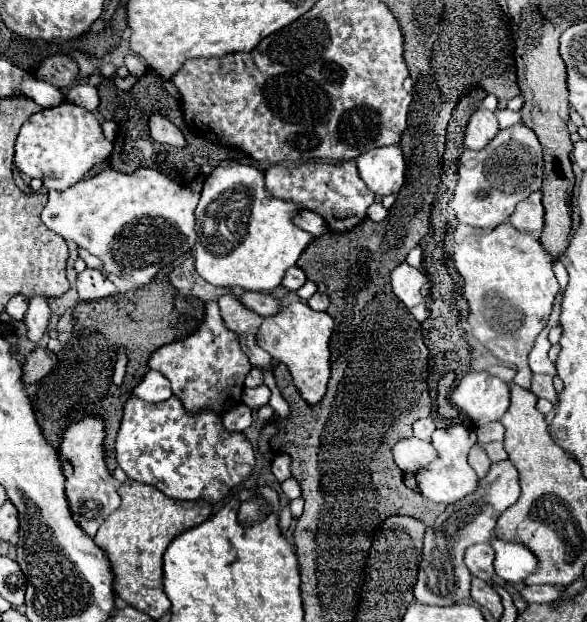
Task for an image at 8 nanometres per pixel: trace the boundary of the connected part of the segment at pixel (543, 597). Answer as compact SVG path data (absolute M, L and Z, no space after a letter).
M532 585L522 589L522 597L528 603L550 603L562 597L566 587L554 587L554 585Z

